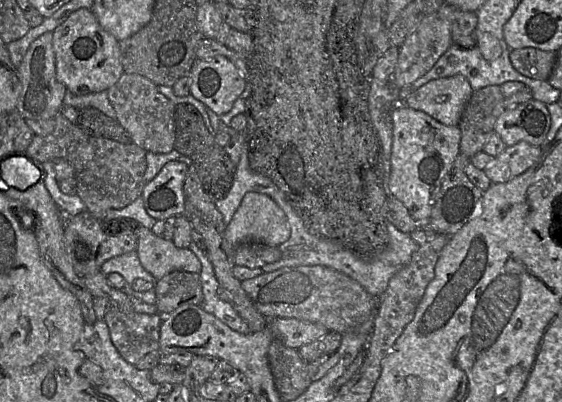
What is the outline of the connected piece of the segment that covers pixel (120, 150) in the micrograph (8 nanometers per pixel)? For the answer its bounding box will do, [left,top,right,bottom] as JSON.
[25,114,147,221]

